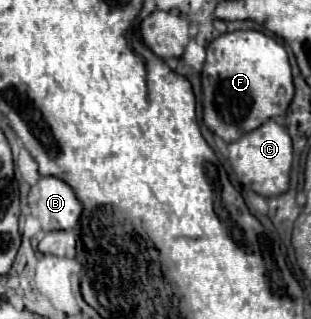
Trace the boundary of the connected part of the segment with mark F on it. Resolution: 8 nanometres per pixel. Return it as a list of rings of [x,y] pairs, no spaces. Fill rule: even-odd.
[[[258,30],[226,32],[206,48],[202,88],[204,122],[216,136],[230,144],[238,140],[240,134],[262,126],[262,122],[286,114],[294,98],[288,52],[272,36]]]

